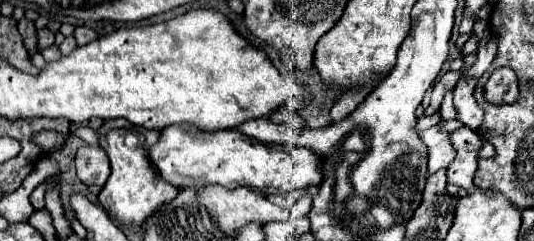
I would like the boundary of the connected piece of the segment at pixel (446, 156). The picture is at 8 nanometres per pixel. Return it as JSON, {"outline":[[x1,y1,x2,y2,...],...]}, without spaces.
{"outline":[[433,126,425,132,421,132,421,140,427,146,427,172,429,174,435,174,437,170,447,168,453,162,455,152,451,148,449,134,445,134,437,126]]}

